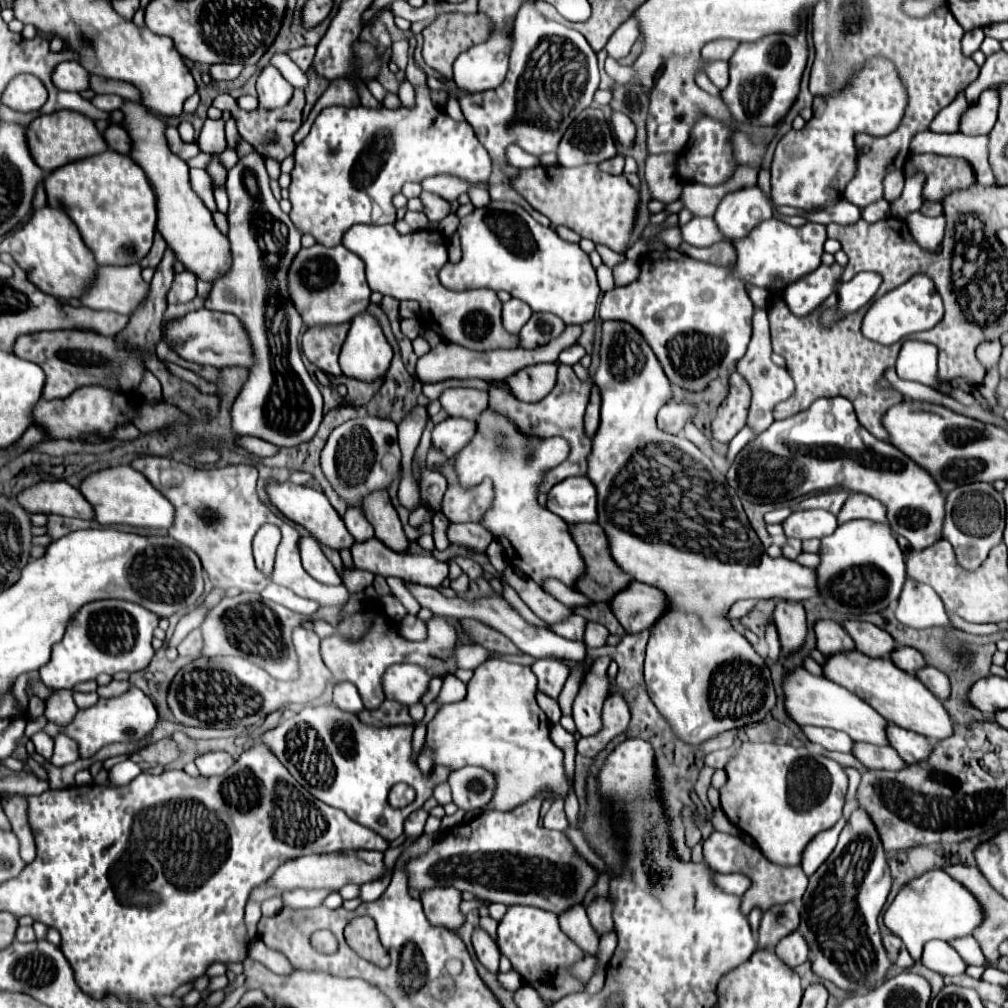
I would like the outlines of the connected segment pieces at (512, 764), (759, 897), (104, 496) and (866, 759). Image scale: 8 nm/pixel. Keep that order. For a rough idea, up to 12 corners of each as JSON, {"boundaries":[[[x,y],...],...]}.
{"boundaries":[[[492,657],[428,723],[436,765],[498,775],[484,809],[548,787],[564,753],[530,667]],[[714,831],[704,861],[716,873],[746,873],[754,885],[742,913],[800,901],[800,865],[774,865],[758,847]],[[136,469],[92,473],[100,525],[170,529],[174,505]],[[854,745],[870,769],[906,769],[892,747]]]}

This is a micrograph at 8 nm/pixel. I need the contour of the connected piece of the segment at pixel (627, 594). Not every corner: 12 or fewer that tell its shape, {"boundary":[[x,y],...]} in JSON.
{"boundary":[[632,581],[610,601],[626,633],[670,609],[658,587]]}

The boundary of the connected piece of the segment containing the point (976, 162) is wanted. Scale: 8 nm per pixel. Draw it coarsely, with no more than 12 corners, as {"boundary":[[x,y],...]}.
{"boundary":[[926,131],[912,153],[964,157],[984,187],[996,187],[988,135]]}

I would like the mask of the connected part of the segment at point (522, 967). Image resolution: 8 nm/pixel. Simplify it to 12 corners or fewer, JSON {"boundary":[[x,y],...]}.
{"boundary":[[510,905],[498,947],[546,1001],[584,985],[558,917]]}

